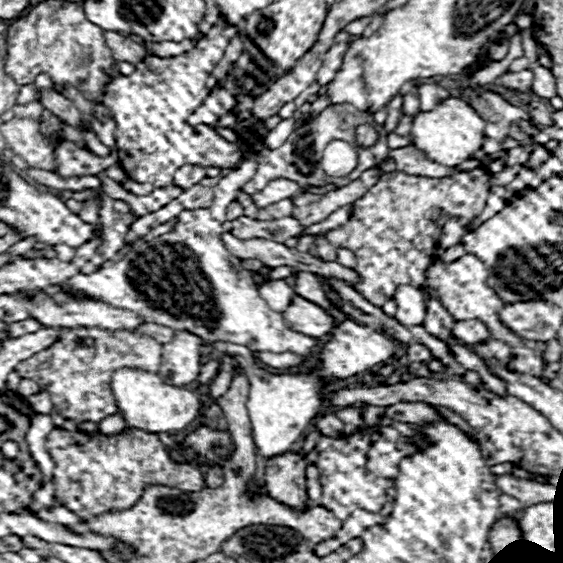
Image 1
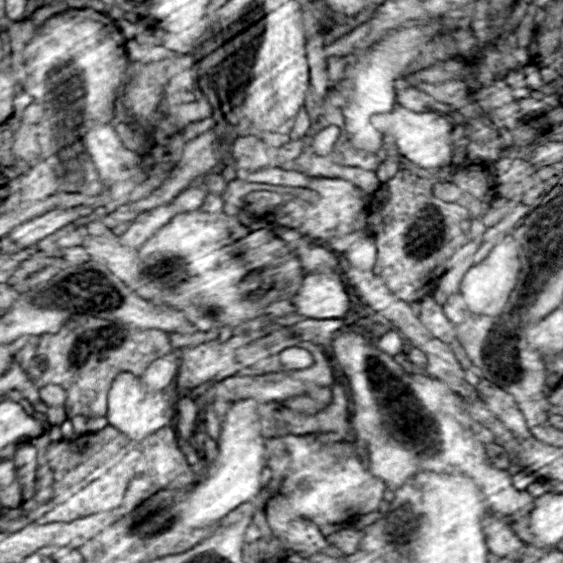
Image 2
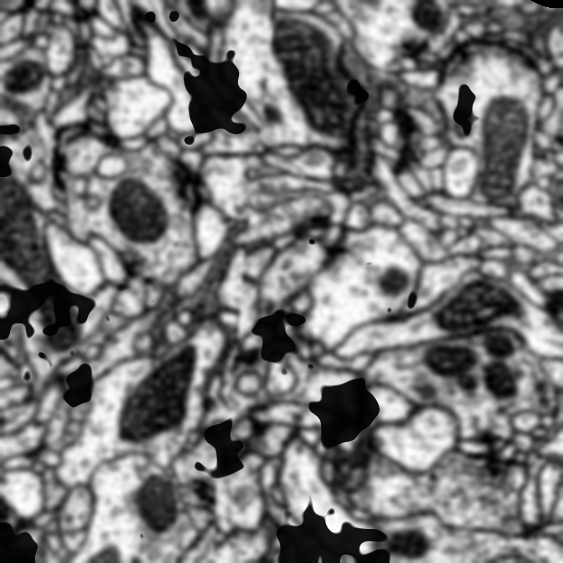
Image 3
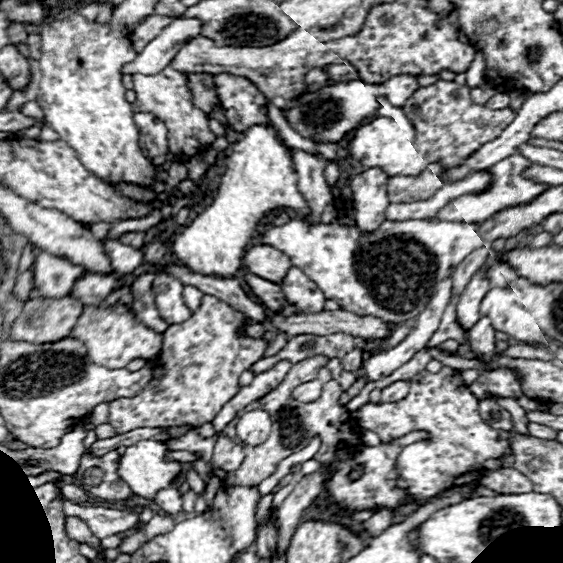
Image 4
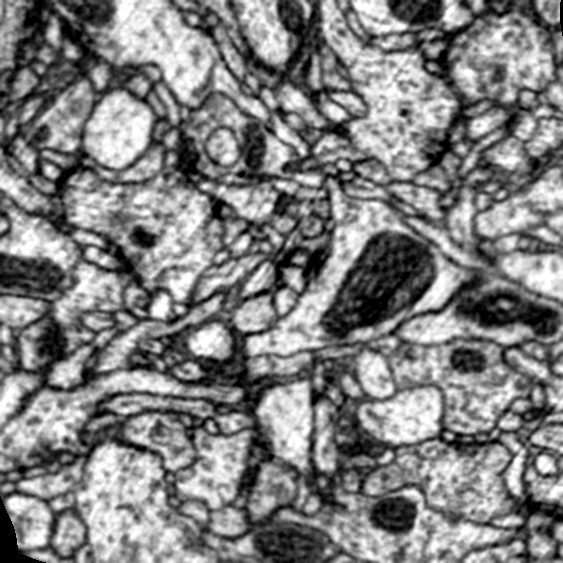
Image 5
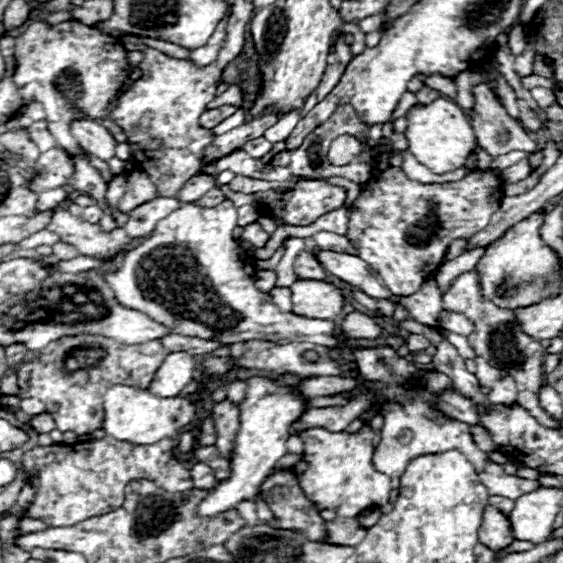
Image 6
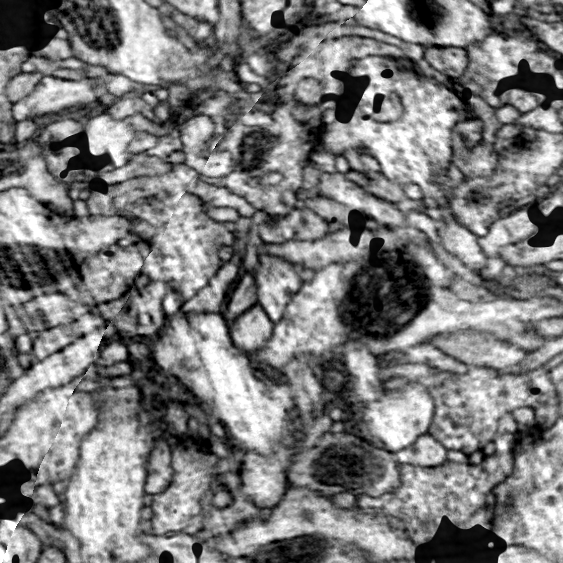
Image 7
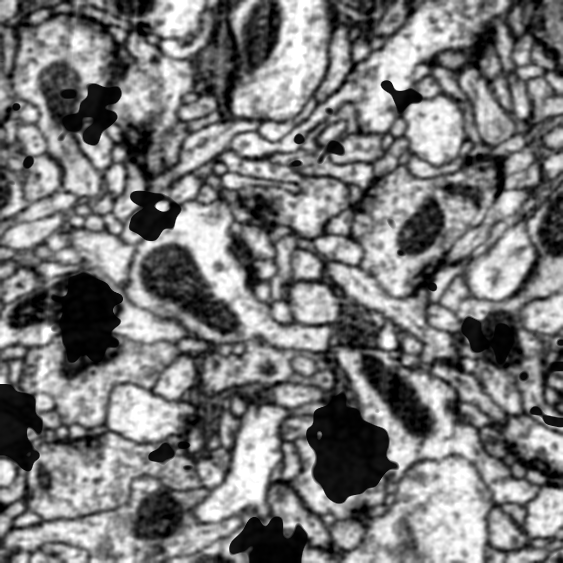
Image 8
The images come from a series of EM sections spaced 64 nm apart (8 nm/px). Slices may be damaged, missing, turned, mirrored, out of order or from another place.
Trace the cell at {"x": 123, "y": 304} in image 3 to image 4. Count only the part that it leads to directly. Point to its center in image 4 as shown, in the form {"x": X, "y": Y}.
{"x": 95, "y": 289}

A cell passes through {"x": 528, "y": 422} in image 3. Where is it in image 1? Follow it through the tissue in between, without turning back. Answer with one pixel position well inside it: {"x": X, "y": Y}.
{"x": 26, "y": 388}

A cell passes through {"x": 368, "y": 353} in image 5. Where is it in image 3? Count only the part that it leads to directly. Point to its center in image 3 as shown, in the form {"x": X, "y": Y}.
{"x": 384, "y": 405}

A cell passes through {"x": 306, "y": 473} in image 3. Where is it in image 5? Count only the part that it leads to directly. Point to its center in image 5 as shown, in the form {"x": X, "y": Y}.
{"x": 284, "y": 412}

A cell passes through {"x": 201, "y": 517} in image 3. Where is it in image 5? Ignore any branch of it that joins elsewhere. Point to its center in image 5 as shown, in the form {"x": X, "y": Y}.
{"x": 232, "y": 522}

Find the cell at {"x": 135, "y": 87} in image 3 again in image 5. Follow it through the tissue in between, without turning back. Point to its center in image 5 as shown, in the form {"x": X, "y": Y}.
{"x": 117, "y": 131}

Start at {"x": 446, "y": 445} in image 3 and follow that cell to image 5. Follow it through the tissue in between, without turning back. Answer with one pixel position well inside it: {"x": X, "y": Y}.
{"x": 413, "y": 416}

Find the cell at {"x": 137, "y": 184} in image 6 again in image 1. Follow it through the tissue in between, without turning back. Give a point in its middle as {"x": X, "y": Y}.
{"x": 143, "y": 189}

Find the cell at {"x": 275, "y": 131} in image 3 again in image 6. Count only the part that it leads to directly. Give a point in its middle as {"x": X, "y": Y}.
{"x": 293, "y": 41}

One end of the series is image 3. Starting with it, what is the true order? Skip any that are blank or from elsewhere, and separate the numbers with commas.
3, 2, 8, 6, 5, 1, 4, 7

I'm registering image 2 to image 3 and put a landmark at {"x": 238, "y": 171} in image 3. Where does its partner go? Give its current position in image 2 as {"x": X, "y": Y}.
{"x": 329, "y": 194}

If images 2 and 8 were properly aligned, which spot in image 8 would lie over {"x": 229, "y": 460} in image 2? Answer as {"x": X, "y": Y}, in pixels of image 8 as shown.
{"x": 238, "y": 465}

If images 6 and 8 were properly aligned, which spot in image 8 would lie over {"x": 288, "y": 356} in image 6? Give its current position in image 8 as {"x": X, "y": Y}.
{"x": 284, "y": 364}

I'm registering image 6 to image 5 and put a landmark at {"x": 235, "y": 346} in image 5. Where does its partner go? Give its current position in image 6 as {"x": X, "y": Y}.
{"x": 334, "y": 333}

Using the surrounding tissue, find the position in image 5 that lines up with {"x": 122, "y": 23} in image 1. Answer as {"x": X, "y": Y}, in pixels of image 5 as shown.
{"x": 434, "y": 24}

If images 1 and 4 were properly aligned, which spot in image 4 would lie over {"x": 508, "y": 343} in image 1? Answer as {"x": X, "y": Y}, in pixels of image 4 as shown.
{"x": 67, "y": 286}

